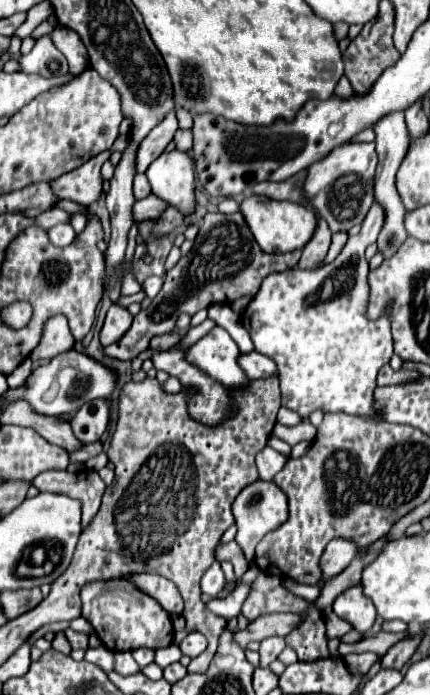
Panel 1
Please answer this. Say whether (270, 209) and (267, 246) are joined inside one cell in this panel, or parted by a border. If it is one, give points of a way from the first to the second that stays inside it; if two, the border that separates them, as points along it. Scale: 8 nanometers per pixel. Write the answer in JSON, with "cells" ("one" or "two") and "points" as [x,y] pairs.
{"cells":"one","points":[[269,228]]}

